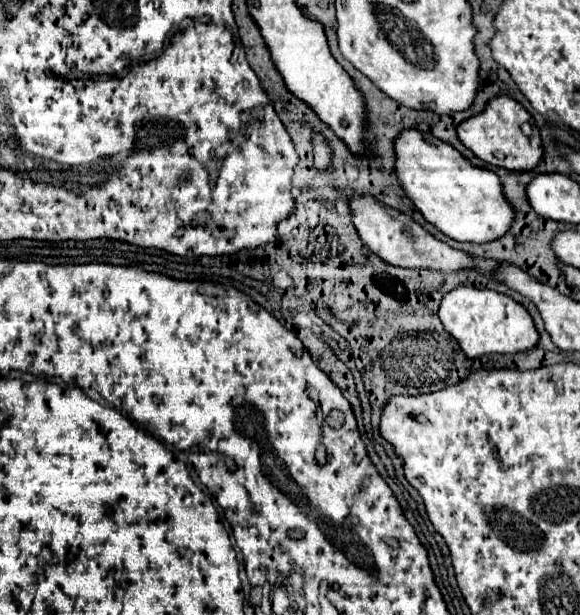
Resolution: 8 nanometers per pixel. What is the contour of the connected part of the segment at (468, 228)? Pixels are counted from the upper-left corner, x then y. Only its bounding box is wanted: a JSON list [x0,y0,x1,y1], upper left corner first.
[395,130,515,242]

